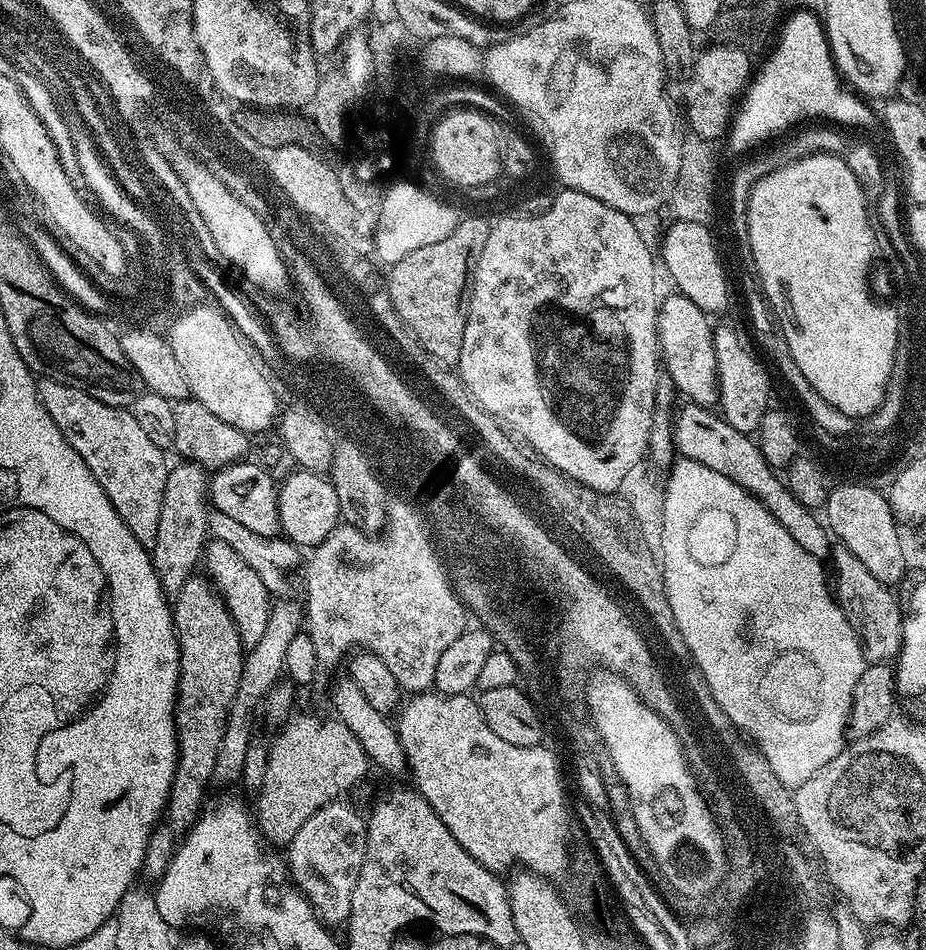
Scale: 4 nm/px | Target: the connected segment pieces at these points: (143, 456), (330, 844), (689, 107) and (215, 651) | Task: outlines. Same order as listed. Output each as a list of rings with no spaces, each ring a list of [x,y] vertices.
[[[37,379],[36,389],[42,406],[46,406],[46,414],[54,418],[54,426],[62,430],[66,442],[82,454],[82,462],[90,466],[90,474],[106,490],[106,498],[110,498],[114,510],[118,510],[122,522],[130,528],[130,534],[138,542],[151,546],[158,533],[163,490],[170,469],[169,462],[164,461],[165,449],[150,442],[142,426],[130,418],[129,409],[98,402],[98,398],[57,380]]]
[[[333,802],[322,806],[310,818],[302,823],[302,828],[294,835],[293,840],[286,845],[286,863],[288,875],[293,884],[312,904],[316,915],[324,921],[325,925],[343,925],[350,914],[354,886],[358,882],[358,874],[362,870],[362,862],[366,854],[366,834],[368,826],[365,813],[360,813],[352,804]]]
[[[720,42],[717,48],[708,48],[705,52],[703,49],[697,55],[682,97],[684,108],[688,111],[687,127],[697,141],[716,142],[727,133],[734,109],[754,76],[754,64],[752,68],[747,55],[749,53],[743,47],[731,42]]]
[[[204,574],[189,576],[174,597],[172,621],[176,627],[176,641],[180,647],[180,677],[176,691],[176,769],[168,795],[166,821],[173,834],[177,838],[183,838],[200,816],[208,784],[213,783],[212,775],[214,762],[218,760],[218,746],[222,746],[222,734],[226,734],[226,722],[230,706],[238,694],[238,682],[244,677],[246,645],[240,640],[238,630],[234,626],[234,618],[230,618],[230,610],[224,605],[224,599]]]

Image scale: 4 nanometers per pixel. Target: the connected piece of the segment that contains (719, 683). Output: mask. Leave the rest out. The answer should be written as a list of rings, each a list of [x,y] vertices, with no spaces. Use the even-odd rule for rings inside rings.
[[[677,459],[672,464],[668,476],[668,488],[663,489],[663,506],[664,517],[662,518],[662,549],[665,559],[665,598],[668,610],[673,612],[673,620],[677,623],[678,630],[687,644],[692,644],[692,653],[697,659],[699,669],[702,674],[707,674],[709,684],[715,691],[715,701],[726,714],[726,718],[730,718],[730,722],[734,722],[734,726],[741,732],[752,732],[756,735],[756,741],[760,742],[760,753],[763,756],[764,764],[778,776],[778,781],[785,785],[789,790],[795,790],[798,786],[802,786],[802,782],[806,782],[806,778],[814,778],[814,774],[818,774],[818,770],[822,770],[822,766],[826,766],[826,762],[830,762],[834,758],[838,758],[838,754],[846,746],[846,729],[848,726],[848,712],[852,708],[852,695],[854,694],[854,686],[858,686],[858,678],[862,678],[866,661],[864,651],[860,649],[858,638],[854,634],[854,630],[850,626],[850,622],[846,622],[844,612],[840,609],[840,605],[836,603],[836,597],[831,591],[824,592],[824,568],[819,559],[810,554],[806,554],[806,550],[802,550],[802,546],[798,546],[798,542],[794,542],[794,538],[790,538],[790,530],[786,530],[786,526],[782,526],[782,522],[778,522],[774,518],[774,514],[770,514],[770,510],[766,510],[766,506],[762,506],[762,502],[758,502],[745,488],[740,488],[730,478],[726,478],[722,474],[718,474],[718,470],[710,470],[710,466],[702,466],[696,460]]]

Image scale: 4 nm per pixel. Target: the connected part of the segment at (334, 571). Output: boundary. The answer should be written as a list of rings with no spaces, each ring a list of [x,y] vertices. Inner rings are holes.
[[[404,500],[398,501],[397,504],[396,501],[389,503],[387,528],[383,535],[369,534],[363,532],[360,528],[354,527],[353,524],[341,523],[317,548],[311,549],[309,556],[312,557],[309,558],[308,569],[304,572],[304,588],[308,591],[308,600],[306,599],[306,631],[308,637],[314,642],[314,650],[318,650],[320,668],[326,670],[326,668],[334,667],[340,659],[341,663],[353,650],[373,652],[375,656],[382,658],[382,662],[386,662],[386,666],[394,674],[397,685],[405,693],[419,694],[429,691],[436,683],[438,658],[442,658],[442,653],[445,650],[450,650],[451,644],[458,642],[458,638],[469,627],[470,613],[465,608],[463,601],[456,595],[456,589],[450,579],[449,569],[446,567],[437,545],[434,543],[432,531],[429,528],[428,521],[425,519],[425,513],[420,508],[418,510],[414,505],[407,504]]]

